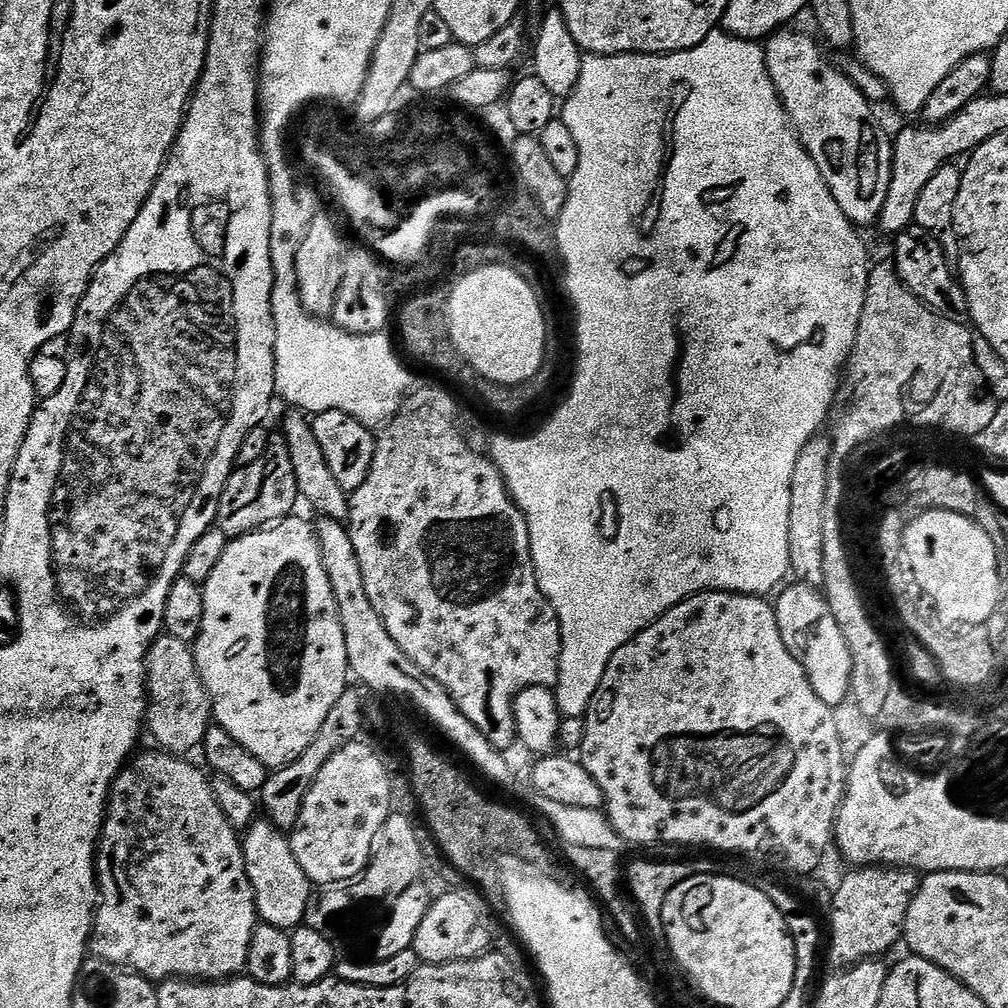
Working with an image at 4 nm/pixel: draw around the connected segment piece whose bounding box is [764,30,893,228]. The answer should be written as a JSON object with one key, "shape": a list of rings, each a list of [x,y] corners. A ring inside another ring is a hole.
{"shape":[[[781,30],[775,36],[769,36],[766,41],[764,57],[770,70],[770,78],[784,103],[784,109],[792,122],[793,128],[801,144],[813,158],[818,170],[822,173],[823,181],[834,196],[834,200],[846,214],[849,221],[863,228],[870,223],[879,221],[882,206],[885,205],[886,194],[889,193],[890,178],[892,177],[892,140],[878,122],[873,105],[850,82],[839,67],[827,64],[820,57],[821,45],[815,39],[803,36],[793,30]]]}

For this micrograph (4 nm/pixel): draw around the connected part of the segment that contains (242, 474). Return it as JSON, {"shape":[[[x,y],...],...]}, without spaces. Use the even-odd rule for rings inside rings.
{"shape":[[[272,434],[268,437],[268,448],[262,454],[262,458],[258,458],[258,462],[250,462],[250,466],[245,468],[236,468],[226,482],[218,506],[215,527],[220,528],[222,534],[226,534],[230,538],[258,532],[262,528],[288,519],[289,516],[293,515],[295,508],[292,507],[298,504],[299,500],[298,478],[294,478],[294,466],[290,463],[290,450],[284,444],[283,435]]]}

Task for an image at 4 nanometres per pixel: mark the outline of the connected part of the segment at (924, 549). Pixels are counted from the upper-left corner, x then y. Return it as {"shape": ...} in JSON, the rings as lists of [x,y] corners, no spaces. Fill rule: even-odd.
{"shape":[[[932,510],[920,512],[906,528],[905,550],[908,566],[914,570],[916,584],[931,600],[931,607],[948,626],[985,624],[995,617],[995,612],[1000,608],[1000,560],[996,557],[996,544],[988,537],[987,530],[979,528],[976,522],[971,516],[954,514],[946,510]]]}

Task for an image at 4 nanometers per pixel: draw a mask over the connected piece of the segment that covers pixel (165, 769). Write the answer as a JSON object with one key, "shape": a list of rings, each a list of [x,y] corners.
{"shape":[[[163,750],[155,751],[144,753],[141,751],[131,763],[121,768],[116,781],[112,783],[112,792],[108,795],[108,811],[104,818],[104,826],[100,829],[96,853],[98,903],[96,922],[92,926],[90,952],[95,959],[118,964],[121,968],[136,972],[153,982],[177,978],[193,982],[231,980],[232,977],[241,975],[248,967],[248,947],[258,923],[256,891],[250,886],[250,878],[246,874],[244,845],[241,837],[230,826],[230,822],[226,822],[222,810],[218,810],[218,802],[212,793],[209,777],[207,775],[204,777],[194,765],[187,764],[184,761],[187,759],[179,755],[169,754]]]}

